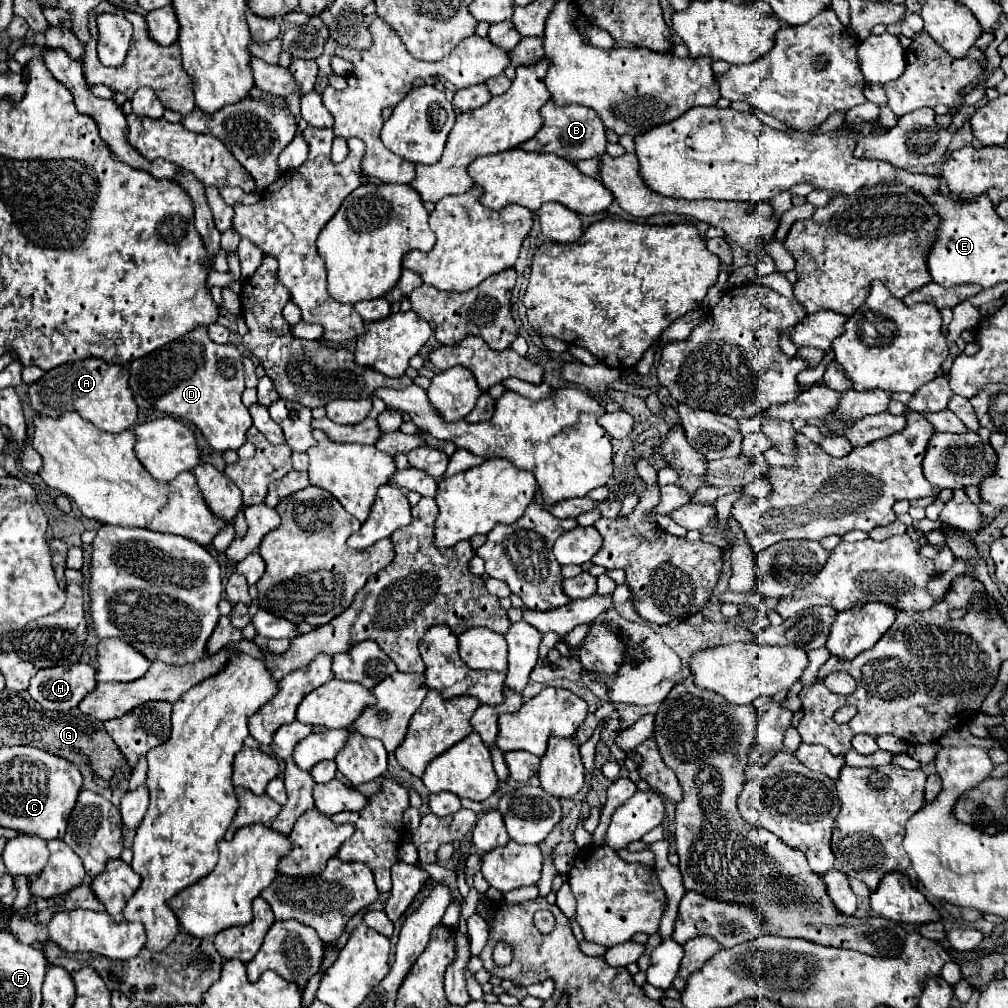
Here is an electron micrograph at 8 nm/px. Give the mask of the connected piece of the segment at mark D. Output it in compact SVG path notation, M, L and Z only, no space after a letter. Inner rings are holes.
M196 327L162 349L136 359L130 365L130 389L136 395L142 395L158 411L194 423L216 451L238 451L246 443L246 431L252 427L252 417L240 399L244 391L242 353L234 345L212 343L206 327ZM228 365L236 367L232 379L224 375Z

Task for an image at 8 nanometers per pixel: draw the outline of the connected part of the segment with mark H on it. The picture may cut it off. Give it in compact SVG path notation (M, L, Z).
M74 663L70 667L50 667L38 671L28 687L28 693L46 709L68 711L76 707L90 689L94 689L94 667Z

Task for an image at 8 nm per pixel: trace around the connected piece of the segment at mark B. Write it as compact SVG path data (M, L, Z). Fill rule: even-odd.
M548 101L542 109L540 115L544 119L542 129L522 143L520 147L524 151L536 151L536 153L554 153L566 161L582 161L590 157L598 157L606 149L606 131L600 121L600 117L590 109L582 105L564 105L564 107L554 107L552 101Z

